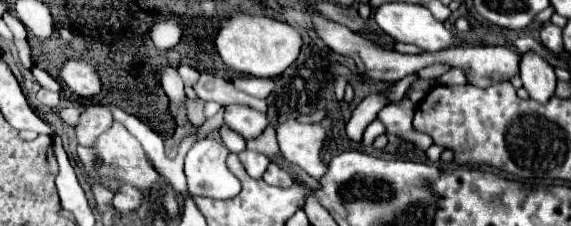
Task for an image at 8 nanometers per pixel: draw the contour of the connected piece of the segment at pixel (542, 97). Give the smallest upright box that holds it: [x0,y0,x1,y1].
[519,51,555,101]

